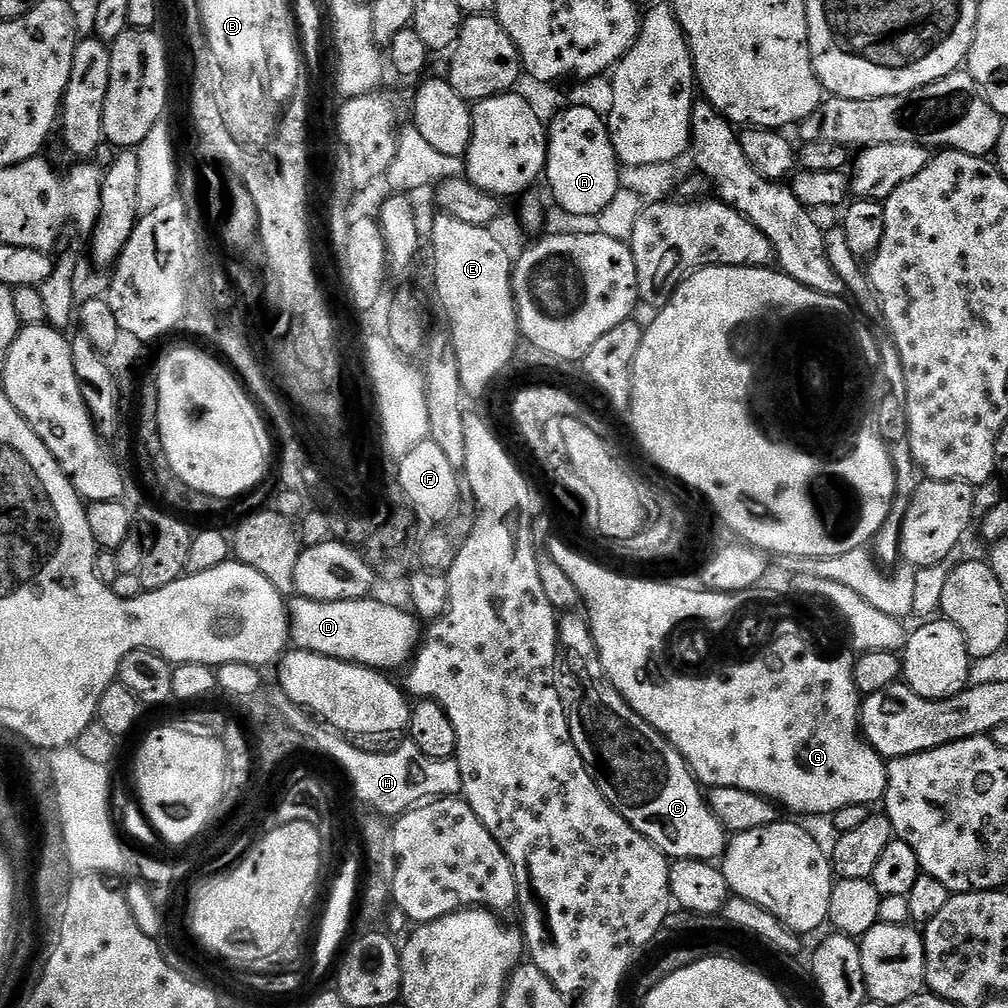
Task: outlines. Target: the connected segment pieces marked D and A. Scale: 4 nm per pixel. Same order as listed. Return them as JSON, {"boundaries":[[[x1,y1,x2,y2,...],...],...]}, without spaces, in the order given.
{"boundaries":[[[297,595,295,599,296,601,291,601,288,610,288,626,291,643,302,651,317,652,332,659,346,660,352,664,361,664,377,670,400,667,403,669,411,661,422,639,422,628,419,628,421,625,411,611,403,612,402,609,395,608,392,604,383,604,380,600,365,598,322,602,321,600,307,600,301,595]],[[576,104,573,108,561,107,560,113,553,118,551,124,547,125,547,129,548,167,546,181,548,180,548,188,552,191,557,206,572,216,599,217,600,212,606,210,606,206,610,206,614,194,618,194,618,190,622,186,622,180,620,180,622,165,616,158,616,151,608,133,607,119,601,113,599,116,594,109,587,108,584,104]]]}

